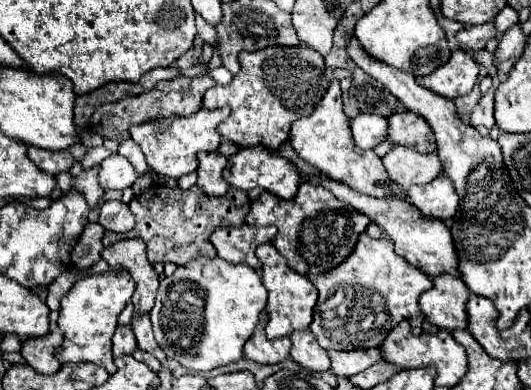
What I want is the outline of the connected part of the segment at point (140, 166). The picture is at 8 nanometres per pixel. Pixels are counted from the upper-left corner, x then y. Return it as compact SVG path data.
M126 140L124 144L120 144L118 154L122 154L124 158L128 158L130 164L136 168L138 174L142 174L142 172L148 170L148 164L146 164L146 160L144 160L144 154L142 154L140 146L138 146L134 140Z

